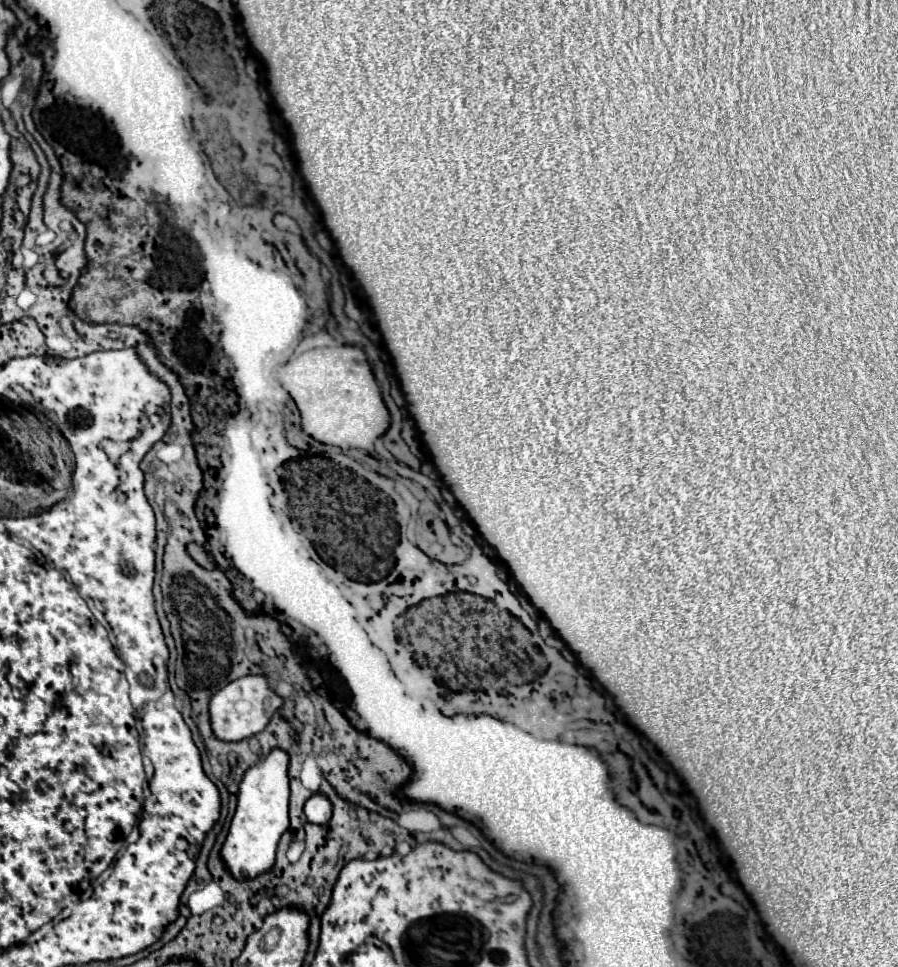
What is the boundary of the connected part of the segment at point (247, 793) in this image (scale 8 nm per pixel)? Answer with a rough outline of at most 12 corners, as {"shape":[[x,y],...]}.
{"shape":[[273,748],[237,794],[221,858],[237,880],[275,864],[289,830],[289,754]]}

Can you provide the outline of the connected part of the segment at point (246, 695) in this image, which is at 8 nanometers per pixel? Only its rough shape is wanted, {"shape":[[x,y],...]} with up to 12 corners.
{"shape":[[265,674],[229,682],[211,698],[219,740],[251,738],[283,698]]}

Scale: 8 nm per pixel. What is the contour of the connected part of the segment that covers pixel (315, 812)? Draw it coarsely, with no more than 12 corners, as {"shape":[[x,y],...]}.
{"shape":[[321,792],[305,802],[305,816],[313,824],[327,824],[333,812]]}

